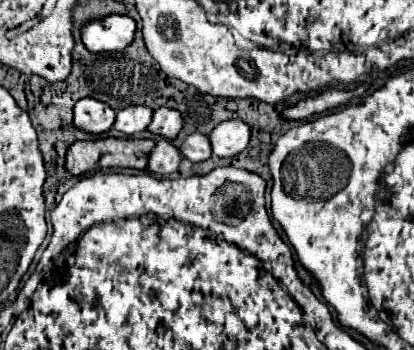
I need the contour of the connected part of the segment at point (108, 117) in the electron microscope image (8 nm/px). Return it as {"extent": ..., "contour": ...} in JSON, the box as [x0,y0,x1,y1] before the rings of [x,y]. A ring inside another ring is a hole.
{"extent":[74,98,114,134],"contour":[[[84,98],[78,100],[74,106],[74,126],[84,132],[104,134],[106,130],[112,128],[112,120],[114,120],[114,110],[104,102]]]}

